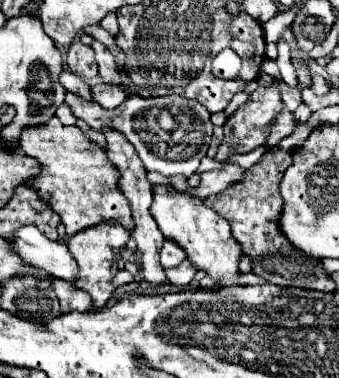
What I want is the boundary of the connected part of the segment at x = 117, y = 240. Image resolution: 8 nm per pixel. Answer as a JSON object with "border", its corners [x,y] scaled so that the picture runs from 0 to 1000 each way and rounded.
{"border":[[[307,585],[295,595],[271,595],[265,606],[242,606],[236,616],[224,616],[201,632],[201,659],[236,706],[224,759],[265,775],[283,817],[301,817],[313,807],[313,796],[324,791],[330,770],[348,759],[342,728],[336,728],[336,659],[360,659],[378,638],[383,638],[378,606],[366,606],[354,590],[336,590],[336,585]]]}

